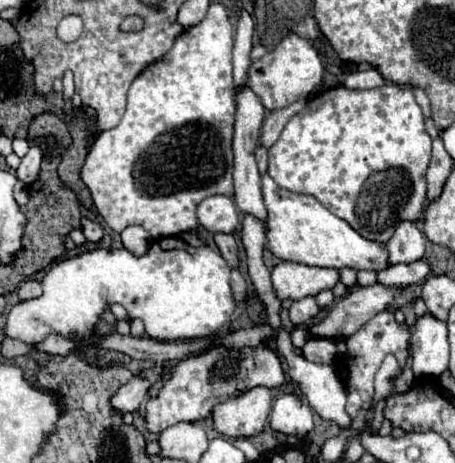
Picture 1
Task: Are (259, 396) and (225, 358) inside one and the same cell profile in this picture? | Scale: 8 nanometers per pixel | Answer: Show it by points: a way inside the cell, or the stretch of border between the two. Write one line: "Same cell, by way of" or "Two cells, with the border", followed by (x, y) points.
Two cells, with the border (211, 416), (214, 405), (217, 405), (224, 399), (241, 395), (259, 386), (267, 387), (273, 391)

